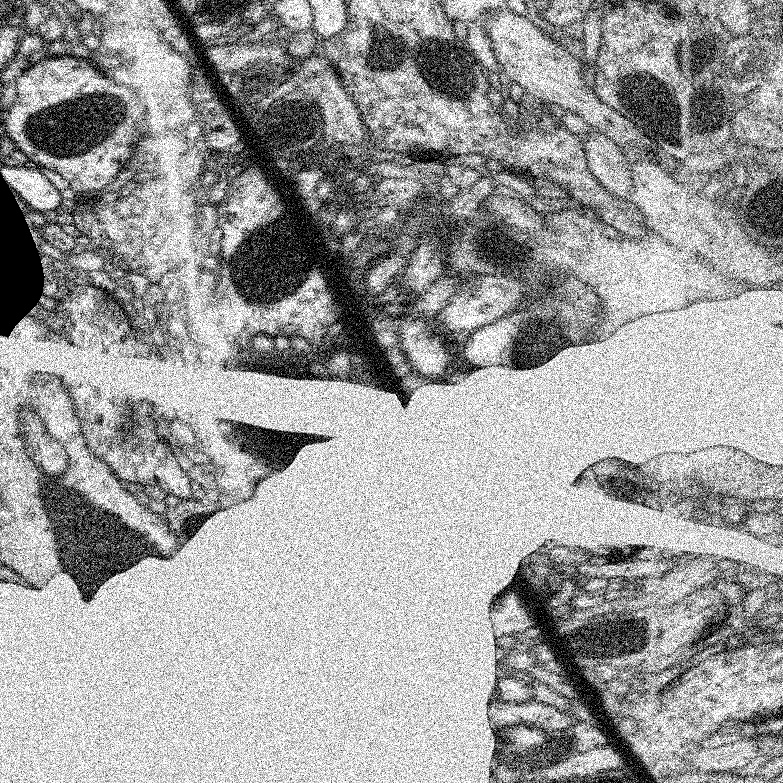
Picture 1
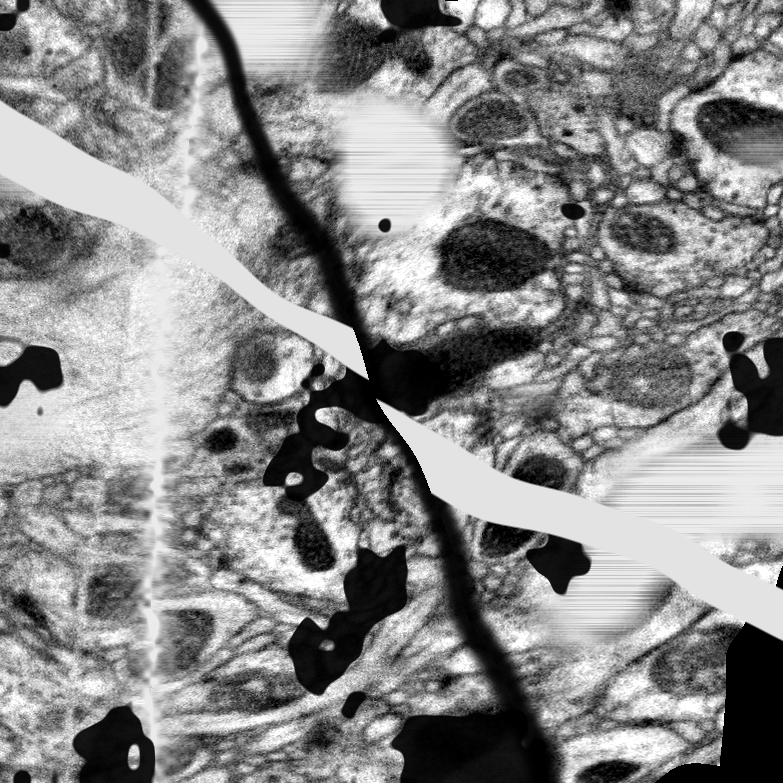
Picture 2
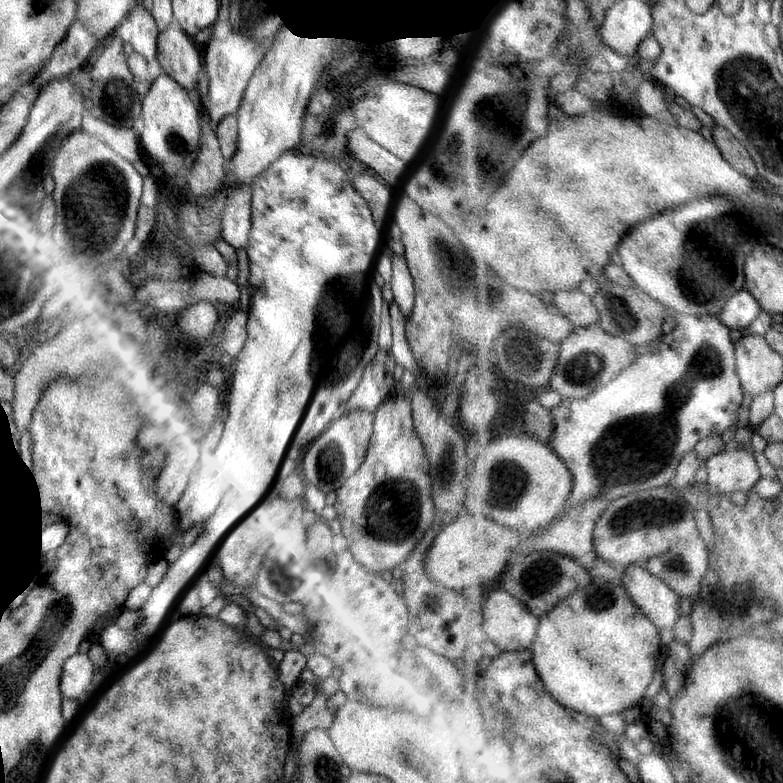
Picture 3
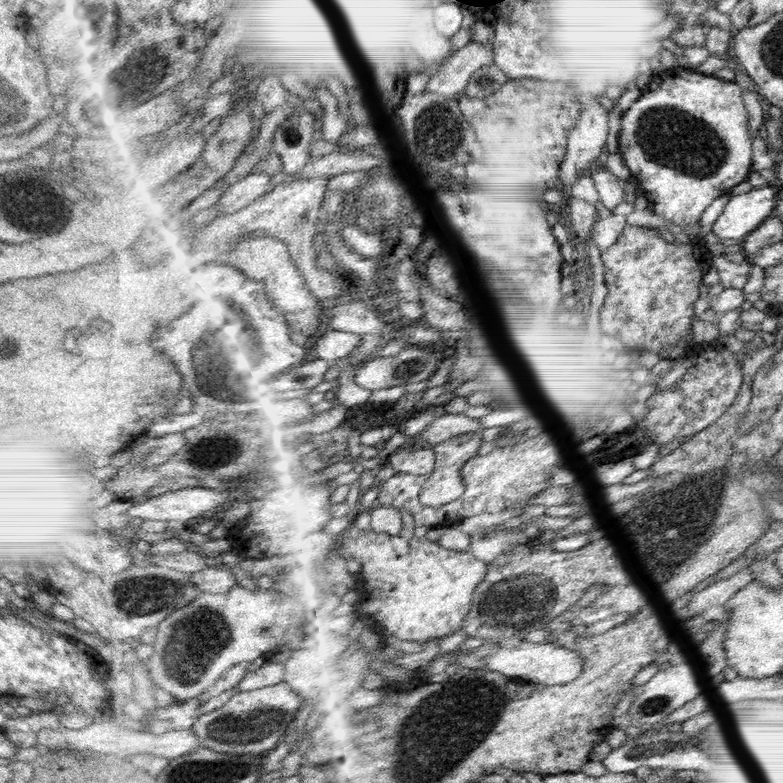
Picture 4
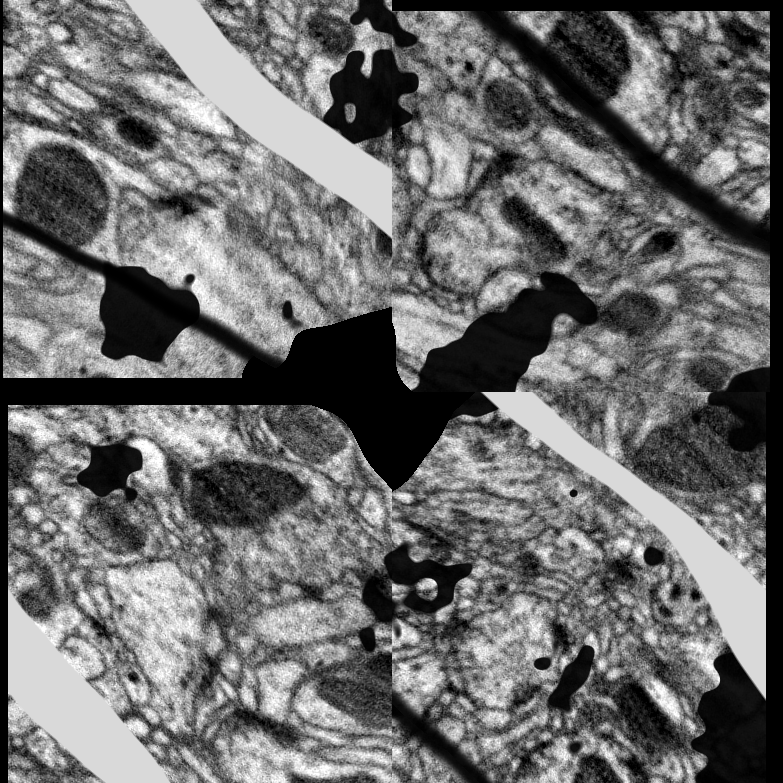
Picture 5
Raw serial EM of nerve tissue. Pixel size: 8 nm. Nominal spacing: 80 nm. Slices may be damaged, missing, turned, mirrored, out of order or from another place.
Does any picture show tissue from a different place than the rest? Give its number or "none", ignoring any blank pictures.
3

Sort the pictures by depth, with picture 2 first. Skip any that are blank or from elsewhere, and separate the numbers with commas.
2, 1, 4, 5

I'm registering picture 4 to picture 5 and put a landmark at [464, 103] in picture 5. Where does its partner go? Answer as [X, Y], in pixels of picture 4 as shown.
[453, 94]

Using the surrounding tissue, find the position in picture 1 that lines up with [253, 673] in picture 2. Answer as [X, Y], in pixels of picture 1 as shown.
[534, 724]

